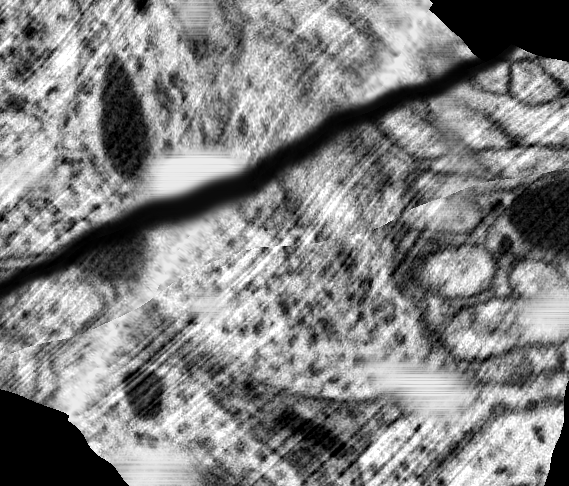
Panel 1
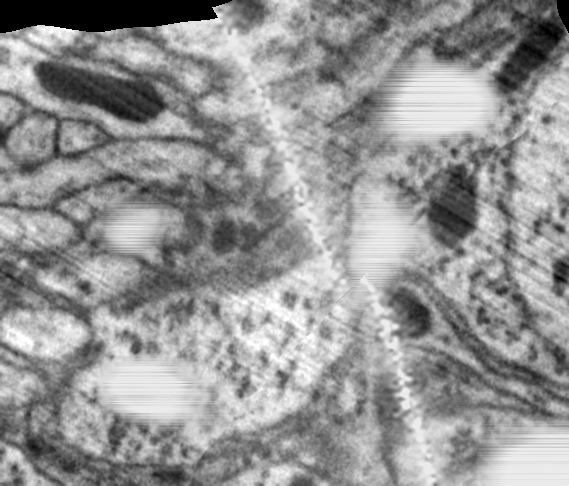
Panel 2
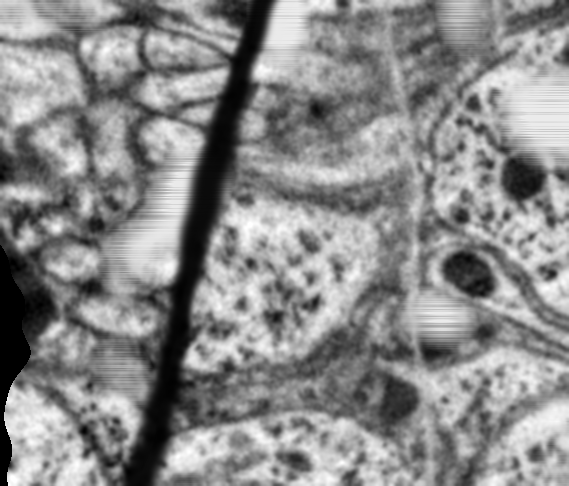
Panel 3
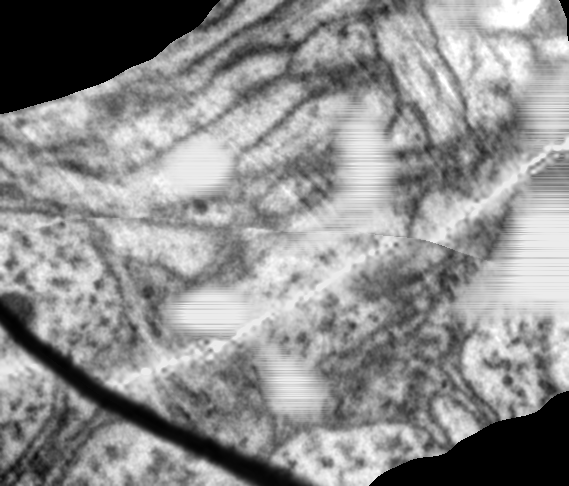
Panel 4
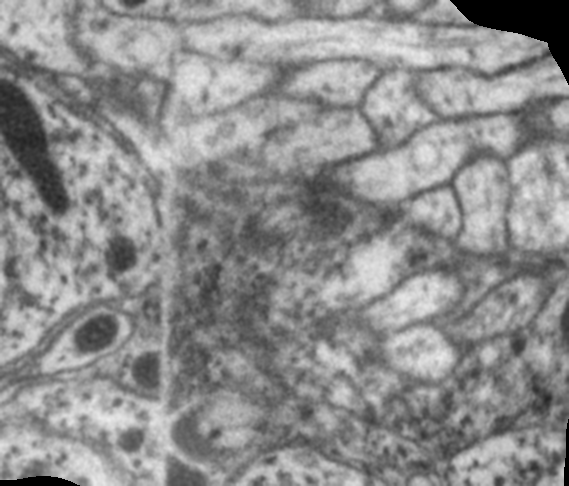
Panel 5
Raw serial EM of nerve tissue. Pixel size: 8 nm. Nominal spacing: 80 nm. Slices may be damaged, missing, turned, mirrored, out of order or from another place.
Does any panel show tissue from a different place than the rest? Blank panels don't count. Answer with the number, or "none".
none

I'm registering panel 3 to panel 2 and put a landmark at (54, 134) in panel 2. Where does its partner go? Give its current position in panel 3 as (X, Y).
(137, 36)

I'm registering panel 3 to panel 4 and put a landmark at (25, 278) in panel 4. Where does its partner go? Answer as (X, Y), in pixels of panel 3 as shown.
(502, 150)

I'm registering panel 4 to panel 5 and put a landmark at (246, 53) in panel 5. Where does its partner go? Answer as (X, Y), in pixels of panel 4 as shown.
(161, 107)

